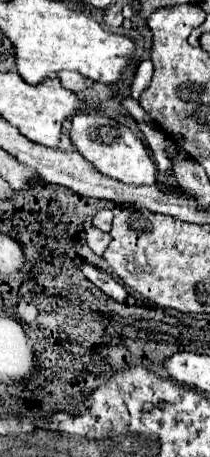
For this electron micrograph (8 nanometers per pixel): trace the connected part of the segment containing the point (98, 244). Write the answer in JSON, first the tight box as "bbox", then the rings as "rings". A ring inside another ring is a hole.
{"bbox":[86,228,110,256],"rings":[[[90,228],[88,234],[86,234],[86,242],[98,256],[102,256],[104,248],[108,248],[108,244],[110,244],[110,234],[106,234],[98,228]]]}

